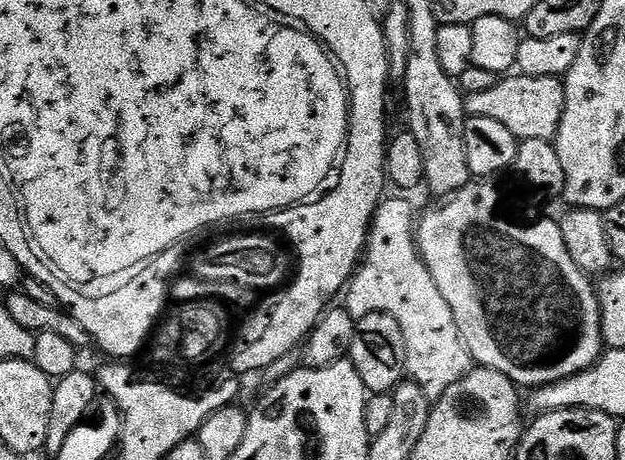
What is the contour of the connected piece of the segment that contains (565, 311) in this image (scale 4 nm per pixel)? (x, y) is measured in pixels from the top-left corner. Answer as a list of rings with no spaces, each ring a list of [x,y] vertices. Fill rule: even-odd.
[[[468,186],[459,189],[454,196],[446,201],[447,204],[436,216],[427,216],[418,221],[417,243],[419,254],[423,257],[429,274],[433,274],[433,282],[437,282],[437,290],[449,302],[449,310],[453,310],[453,318],[457,322],[459,338],[467,347],[467,352],[476,365],[484,368],[492,368],[501,374],[505,374],[517,386],[527,390],[534,390],[545,384],[552,384],[554,380],[563,380],[566,376],[572,376],[594,364],[605,351],[603,342],[603,327],[601,326],[601,314],[599,313],[599,293],[592,277],[582,272],[569,258],[569,250],[565,250],[565,238],[561,238],[561,230],[556,224],[539,224],[539,228],[507,228],[507,224],[498,224],[491,221],[491,215],[481,211],[479,201],[479,188]]]

